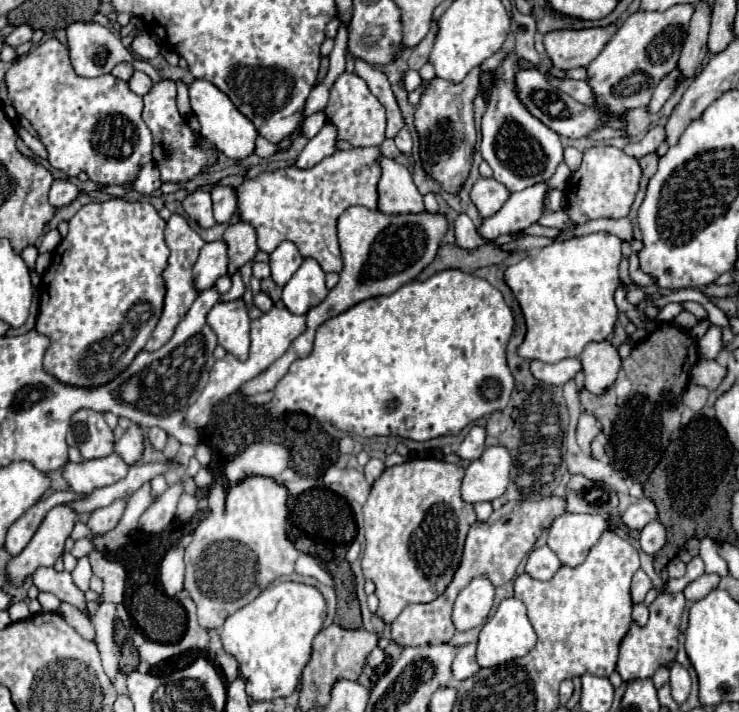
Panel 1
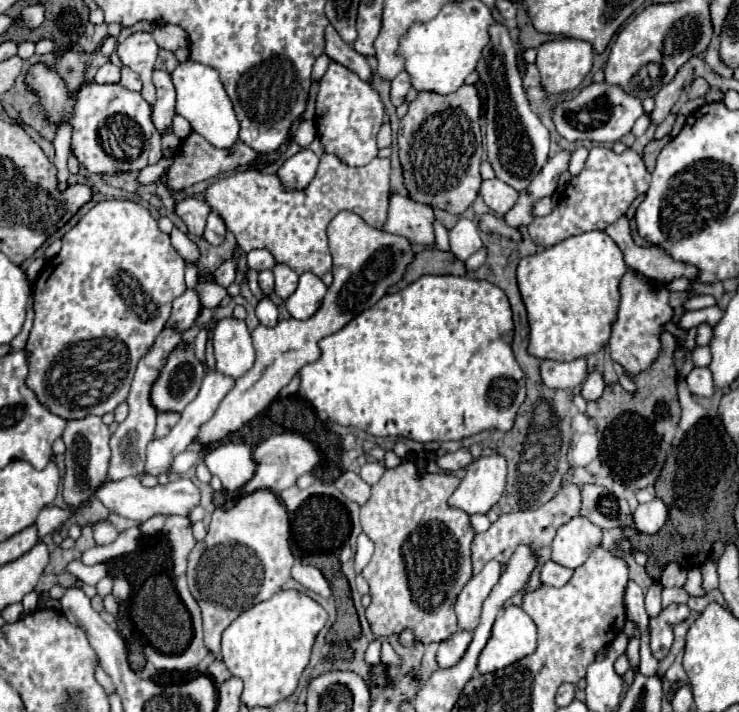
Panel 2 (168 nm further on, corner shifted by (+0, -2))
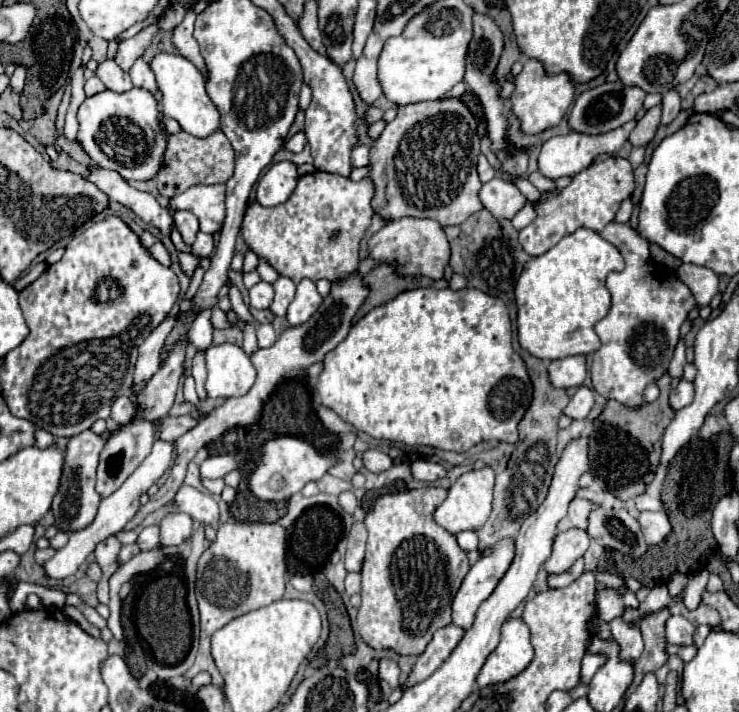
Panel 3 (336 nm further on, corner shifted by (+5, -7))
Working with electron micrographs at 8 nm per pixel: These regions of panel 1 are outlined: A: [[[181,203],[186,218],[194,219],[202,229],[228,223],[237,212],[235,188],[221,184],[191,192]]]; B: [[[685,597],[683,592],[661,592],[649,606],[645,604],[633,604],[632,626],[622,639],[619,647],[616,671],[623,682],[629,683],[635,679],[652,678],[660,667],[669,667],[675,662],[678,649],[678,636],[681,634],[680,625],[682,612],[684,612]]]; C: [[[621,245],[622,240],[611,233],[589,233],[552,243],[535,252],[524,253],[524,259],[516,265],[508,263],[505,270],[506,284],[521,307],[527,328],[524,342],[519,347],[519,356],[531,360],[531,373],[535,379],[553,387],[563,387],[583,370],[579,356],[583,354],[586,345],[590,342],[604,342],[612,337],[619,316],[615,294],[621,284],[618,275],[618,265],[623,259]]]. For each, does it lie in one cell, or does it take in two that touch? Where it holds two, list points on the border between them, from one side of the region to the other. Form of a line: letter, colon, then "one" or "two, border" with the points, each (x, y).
A: two, border (210, 189), (212, 217), (215, 223)
B: two, border (648, 606), (647, 621), (642, 626), (632, 622)
C: two, border (578, 358), (567, 357), (556, 362), (531, 360)

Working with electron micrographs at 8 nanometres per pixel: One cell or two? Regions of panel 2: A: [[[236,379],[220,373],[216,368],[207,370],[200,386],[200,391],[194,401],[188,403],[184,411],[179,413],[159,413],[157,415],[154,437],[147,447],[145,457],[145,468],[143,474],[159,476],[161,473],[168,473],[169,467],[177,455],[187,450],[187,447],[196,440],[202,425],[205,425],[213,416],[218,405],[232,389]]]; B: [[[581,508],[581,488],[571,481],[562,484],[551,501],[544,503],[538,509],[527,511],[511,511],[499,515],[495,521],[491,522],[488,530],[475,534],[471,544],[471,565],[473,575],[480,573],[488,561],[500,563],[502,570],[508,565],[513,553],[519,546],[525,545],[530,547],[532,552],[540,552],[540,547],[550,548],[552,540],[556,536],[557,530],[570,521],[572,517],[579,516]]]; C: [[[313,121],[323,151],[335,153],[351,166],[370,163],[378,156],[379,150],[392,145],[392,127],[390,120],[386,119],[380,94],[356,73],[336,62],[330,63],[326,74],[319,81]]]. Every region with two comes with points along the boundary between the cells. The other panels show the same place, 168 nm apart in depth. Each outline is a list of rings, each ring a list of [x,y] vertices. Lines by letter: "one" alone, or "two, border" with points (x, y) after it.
A: two, border (180, 414), (177, 421), (165, 435), (155, 438)
B: one
C: two, border (386, 119), (376, 135), (376, 143), (379, 149)

